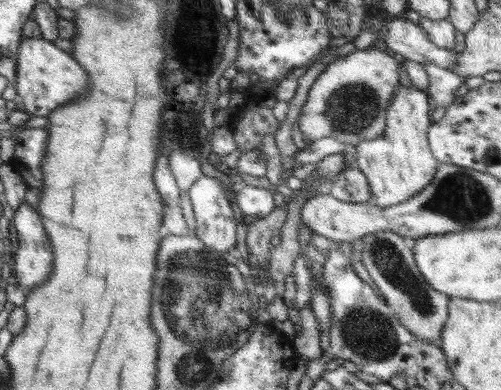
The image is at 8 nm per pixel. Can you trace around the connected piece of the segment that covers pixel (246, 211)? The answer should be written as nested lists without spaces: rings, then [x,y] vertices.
[[[251,185],[238,187],[237,207],[244,215],[265,218],[275,209],[272,190]]]

